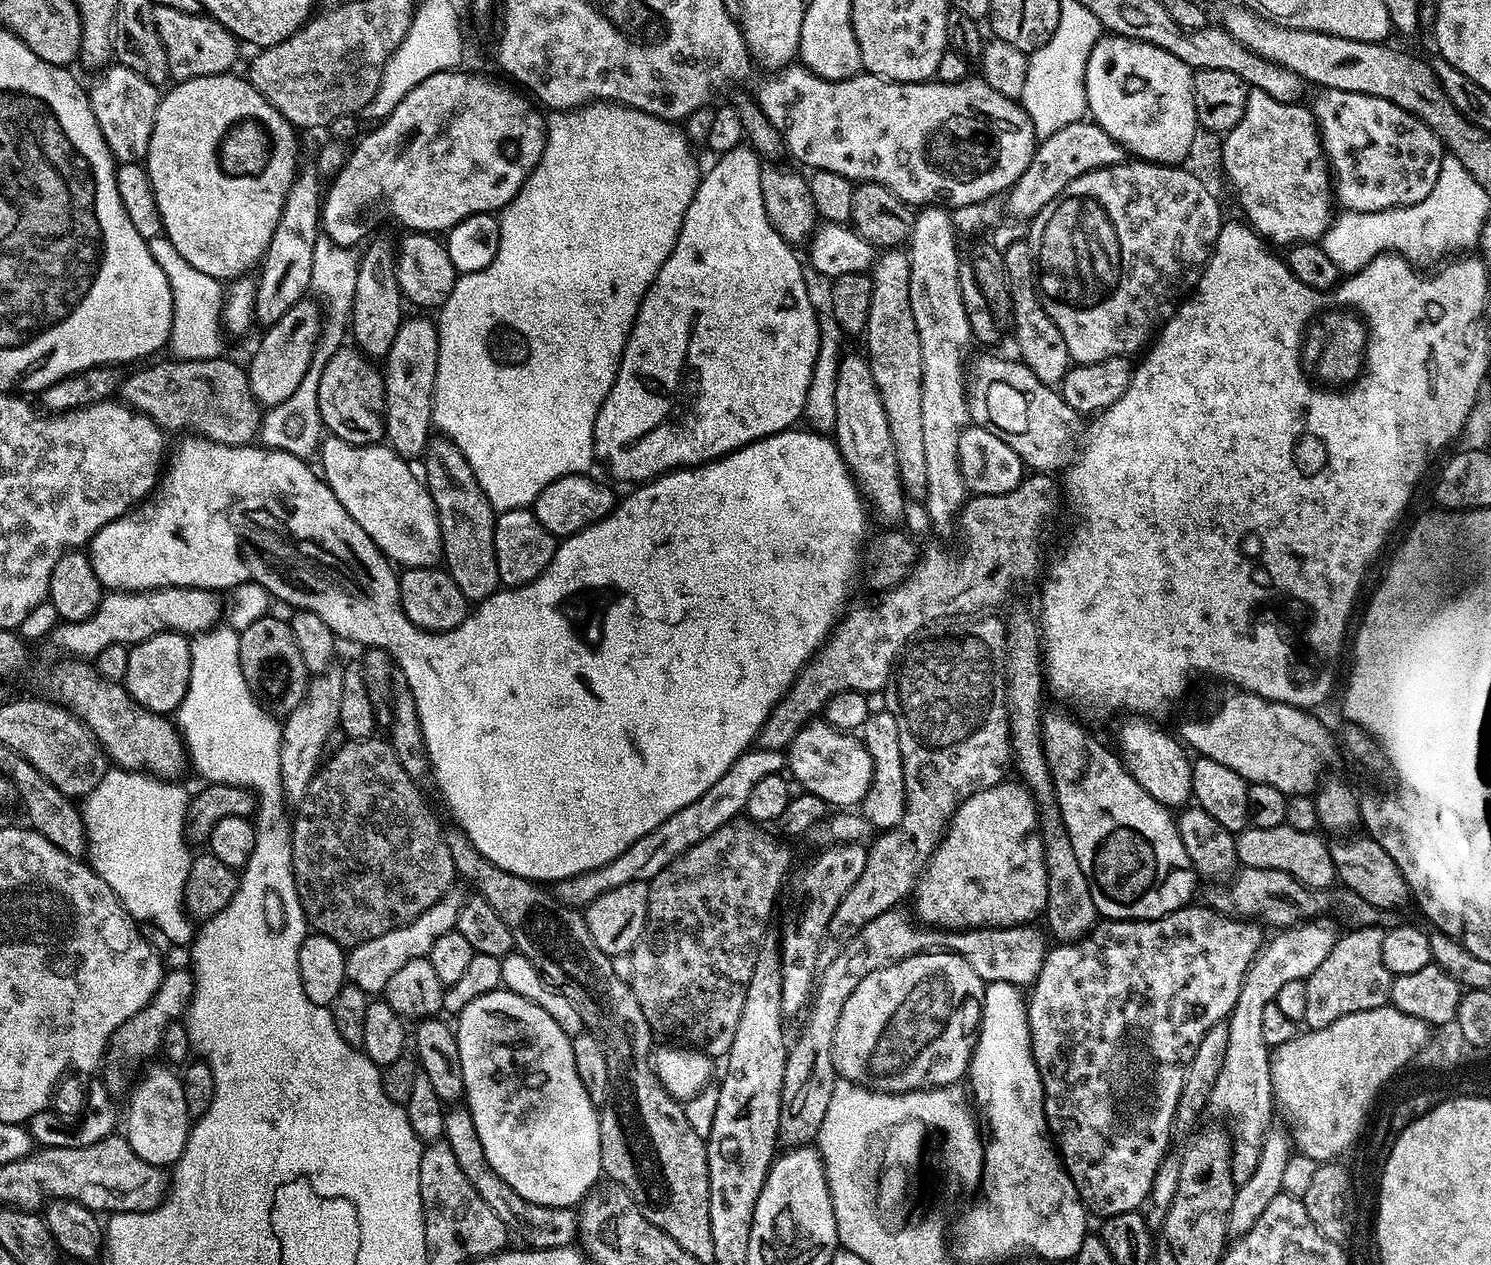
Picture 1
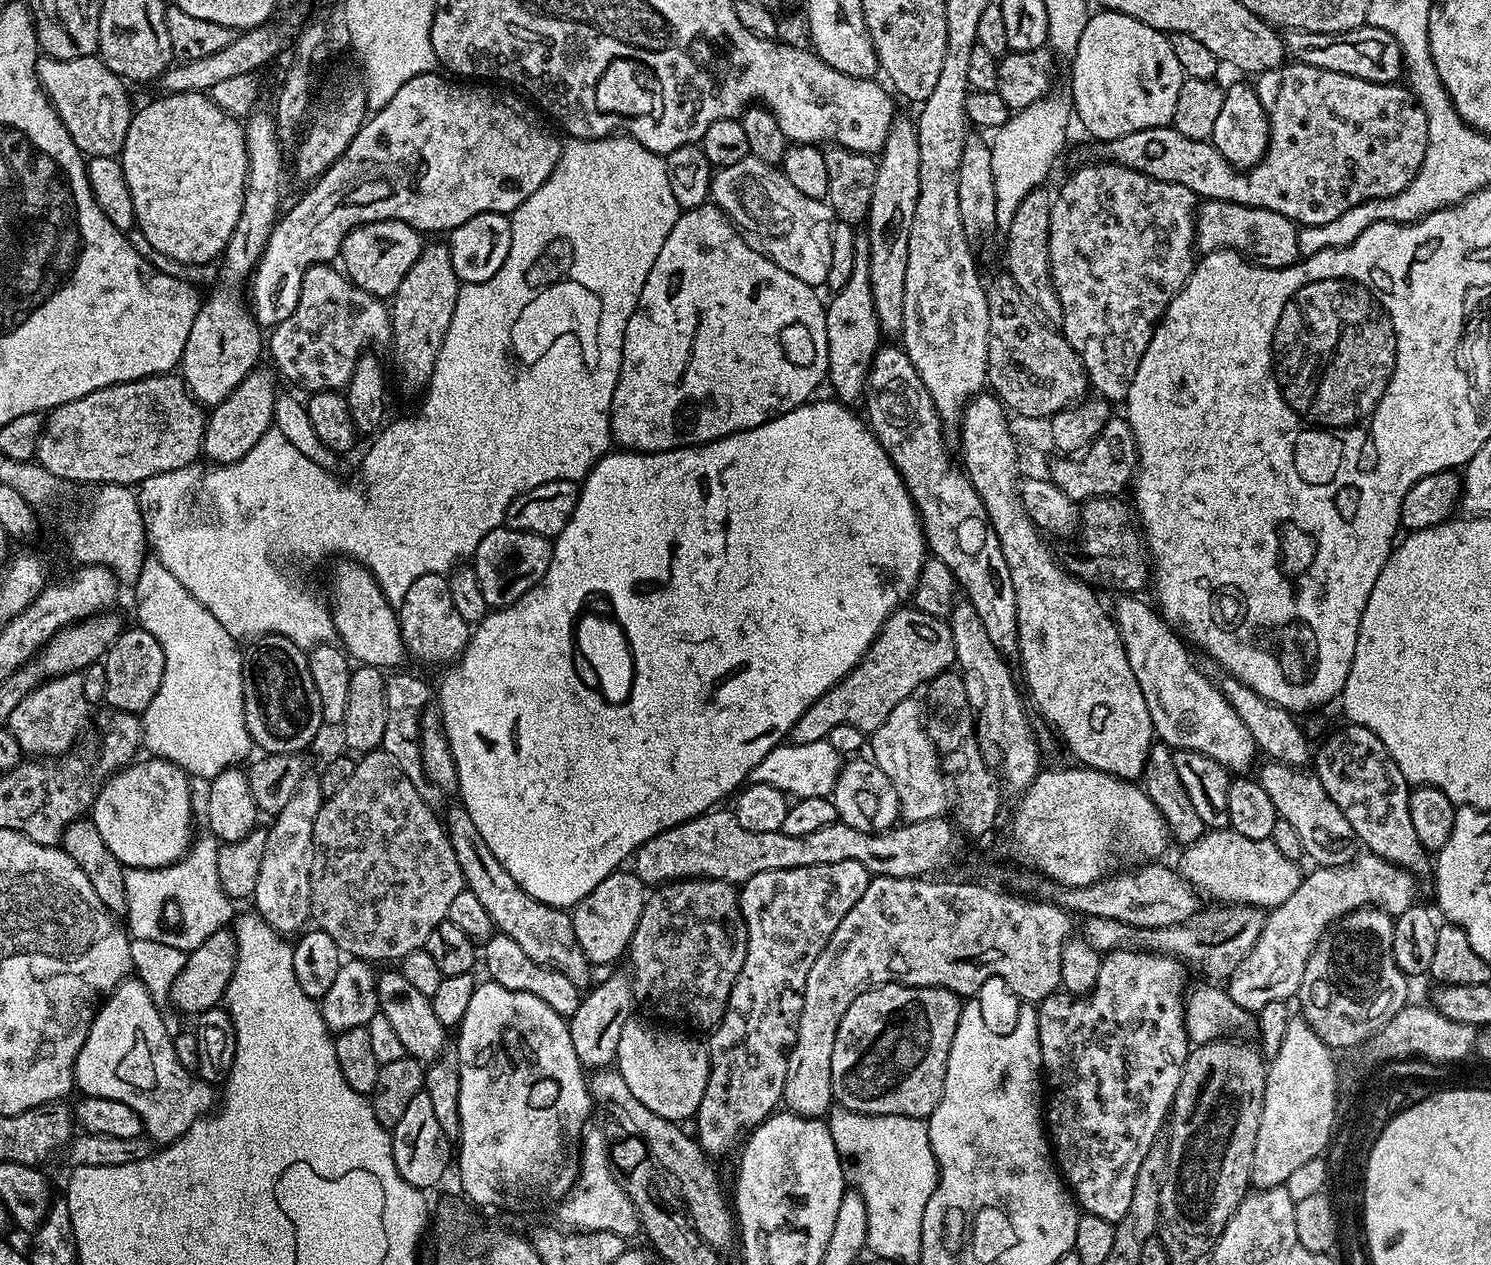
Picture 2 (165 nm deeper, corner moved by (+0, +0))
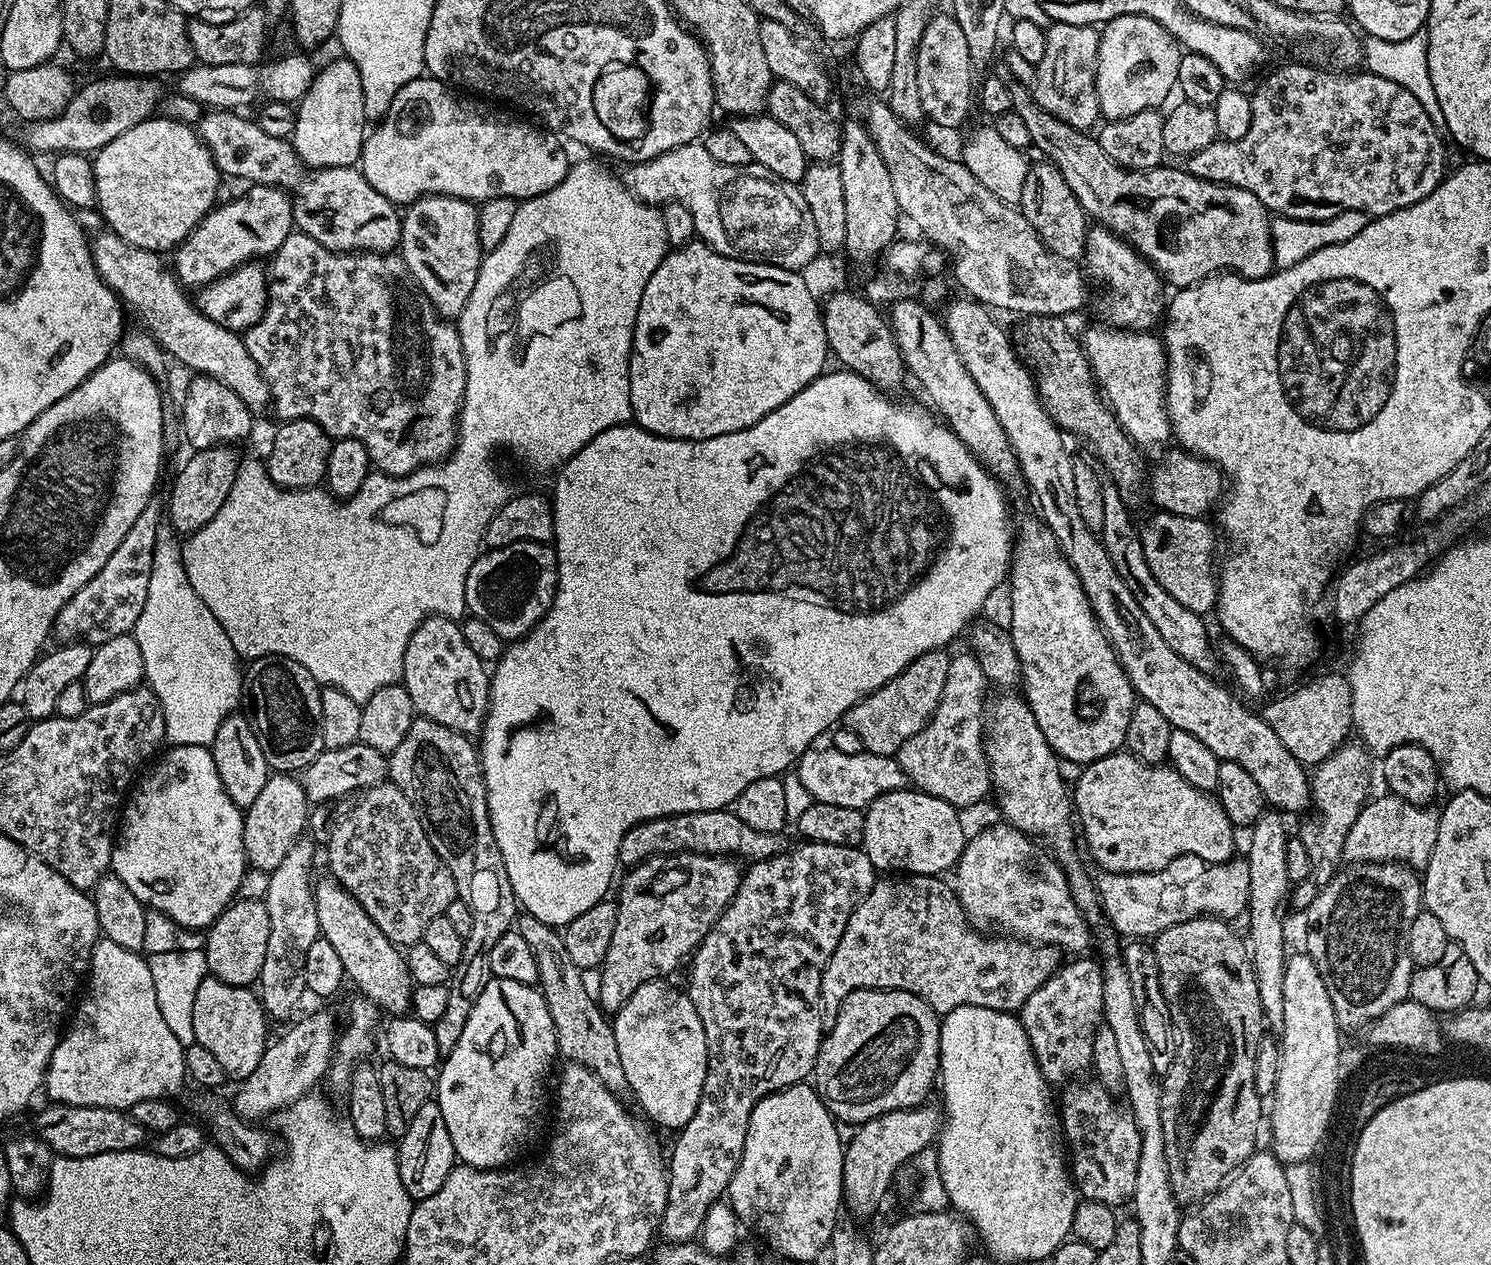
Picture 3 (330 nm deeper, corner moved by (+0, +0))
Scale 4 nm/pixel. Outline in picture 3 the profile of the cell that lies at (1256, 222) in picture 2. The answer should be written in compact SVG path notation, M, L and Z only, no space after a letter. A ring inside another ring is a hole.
M1010 75L1004 76L1004 82L1011 92L1012 111L1025 123L1031 145L1044 155L1041 157L1047 163L1060 171L1062 178L1066 178L1066 186L1074 190L1074 198L1078 198L1085 213L1097 225L1128 241L1169 285L1173 284L1173 289L1189 288L1207 276L1221 272L1235 272L1247 280L1260 280L1273 271L1272 220L1268 209L1258 202L1258 198L1254 198L1254 194L1250 194L1250 190L1203 180L1192 176L1183 167L1161 166L1147 168L1144 172L1123 168L1110 159L1106 150L1102 150L1099 139L1092 137L1091 140L1087 131L1076 129L1042 110L1027 85L1019 83Z

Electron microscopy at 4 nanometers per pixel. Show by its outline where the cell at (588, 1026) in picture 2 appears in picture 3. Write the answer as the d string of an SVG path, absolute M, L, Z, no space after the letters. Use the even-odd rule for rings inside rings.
M678 852L674 856L651 856L641 864L629 867L620 884L620 900L615 901L618 922L614 922L614 938L600 965L598 1003L605 1013L615 1014L644 983L667 978L680 963L695 953L716 919L726 910L740 885L742 868L726 856L703 856L697 852Z

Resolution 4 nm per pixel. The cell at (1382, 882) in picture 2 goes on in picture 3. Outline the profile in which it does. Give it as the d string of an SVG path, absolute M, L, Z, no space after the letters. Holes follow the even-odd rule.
M1391 794L1369 799L1360 809L1358 818L1346 834L1344 860L1353 864L1387 864L1399 862L1413 870L1423 870L1434 854L1434 842L1438 842L1439 815L1428 806L1411 804Z

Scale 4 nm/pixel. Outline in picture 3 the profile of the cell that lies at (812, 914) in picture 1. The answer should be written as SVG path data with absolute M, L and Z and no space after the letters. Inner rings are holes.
M800 842L797 848L789 847L787 850L771 856L765 860L758 860L747 865L746 871L741 875L740 885L734 894L734 898L726 906L726 910L716 919L716 925L704 936L704 941L696 949L691 957L692 969L688 972L688 986L686 993L694 1004L698 1016L702 1020L702 1027L706 1034L706 1046L708 1047L708 1073L702 1086L701 1098L698 1102L694 1116L686 1122L684 1128L679 1129L676 1145L672 1148L672 1164L667 1165L666 1175L668 1178L668 1201L664 1217L660 1223L658 1233L661 1241L669 1244L686 1244L695 1241L701 1235L703 1220L713 1203L719 1201L727 1193L728 1183L732 1180L734 1170L742 1158L742 1150L746 1146L746 1134L750 1126L750 1114L756 1103L763 1096L769 1096L772 1092L781 1092L795 1084L805 1083L815 1073L816 1059L820 1049L820 1041L826 1035L826 1020L822 1015L820 1003L820 991L822 990L822 974L846 930L846 922L850 922L850 914L860 904L860 899L872 888L878 879L878 870L870 862L870 858L864 852L863 847L857 846L834 846L833 844L813 844Z

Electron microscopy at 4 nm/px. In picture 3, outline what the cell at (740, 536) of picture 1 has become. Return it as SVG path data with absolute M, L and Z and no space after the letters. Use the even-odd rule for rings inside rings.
M825 371L814 382L806 385L801 392L794 394L794 398L778 406L778 410L766 414L766 418L762 418L754 426L714 438L671 440L665 436L656 436L632 422L619 424L618 427L595 436L589 444L582 446L582 450L578 450L578 454L574 454L565 464L561 464L555 473L556 485L553 486L552 492L550 491L554 518L554 547L558 557L558 579L554 602L546 615L523 638L511 641L503 649L500 659L495 662L488 685L488 714L484 717L484 727L478 733L480 739L478 755L480 769L484 772L492 833L498 842L498 850L502 850L502 862L506 866L506 874L510 878L510 886L514 890L519 907L527 915L538 918L538 922L546 922L553 926L569 924L574 922L574 918L578 918L578 914L586 914L590 906L605 899L609 895L608 887L612 884L612 871L618 868L618 846L624 835L634 826L663 816L727 809L735 805L738 794L742 794L742 790L746 790L750 782L758 782L758 778L770 778L787 773L800 757L819 741L816 739L824 731L827 733L829 729L843 721L850 706L854 706L863 696L870 695L886 682L890 682L890 678L902 674L902 670L906 670L906 666L910 666L910 662L917 660L924 652L947 649L949 647L947 644L959 632L961 635L968 625L983 613L980 611L983 610L988 595L1003 580L1005 583L1012 563L1014 524L1008 521L1004 492L1000 489L1003 488L1001 481L991 475L977 460L976 455L952 433L952 429L935 415L927 416L916 408L899 408L884 397L887 395L882 394L881 389L858 373L839 371Z

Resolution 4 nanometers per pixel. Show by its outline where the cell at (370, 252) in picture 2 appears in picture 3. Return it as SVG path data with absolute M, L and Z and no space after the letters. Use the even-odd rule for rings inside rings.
M211 109L207 111L197 131L216 163L216 169L225 177L237 176L248 180L249 185L266 184L287 190L292 197L292 222L299 231L305 232L314 242L326 246L331 252L382 252L391 253L400 243L401 213L397 205L392 204L374 186L366 182L359 167L317 168L305 170L299 155L292 149L291 139L273 138L260 129L257 121L242 118L239 113L229 109Z

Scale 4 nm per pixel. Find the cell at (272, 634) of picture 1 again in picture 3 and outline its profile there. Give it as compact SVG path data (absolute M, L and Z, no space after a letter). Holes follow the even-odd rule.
M263 656L247 665L242 676L242 700L248 703L247 718L273 773L299 773L324 751L320 690L306 666L285 656Z

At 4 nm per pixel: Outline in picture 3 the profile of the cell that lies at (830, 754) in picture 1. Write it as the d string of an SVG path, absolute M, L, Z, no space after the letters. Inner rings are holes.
M905 786L874 798L863 813L862 847L881 873L940 876L947 868L955 869L964 852L966 835L961 813L942 798Z

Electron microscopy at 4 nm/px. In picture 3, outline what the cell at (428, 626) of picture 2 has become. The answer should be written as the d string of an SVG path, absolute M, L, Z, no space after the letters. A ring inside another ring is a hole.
M427 616L414 630L406 646L402 683L423 719L465 734L479 733L484 727L490 672L467 646L461 625L449 616Z

